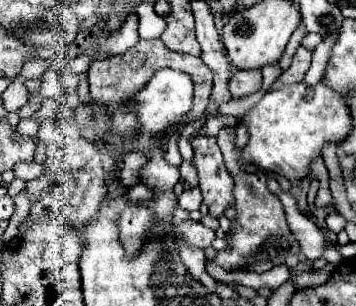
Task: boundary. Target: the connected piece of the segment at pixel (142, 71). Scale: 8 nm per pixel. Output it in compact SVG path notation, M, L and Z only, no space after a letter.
M140 38L138 44L134 48L130 48L128 52L112 56L108 60L94 62L90 66L90 70L88 70L88 82L90 82L90 94L92 94L94 102L98 102L100 106L104 106L104 108L110 110L112 122L126 136L130 136L134 132L134 128L138 124L138 118L132 112L124 112L124 106L128 104L130 96L134 96L138 90L142 90L146 86L146 82L154 76L154 72L160 70L160 68L164 68L164 66L182 70L182 72L190 74L192 80L194 80L194 108L186 116L186 120L196 120L198 116L204 116L204 110L206 110L208 98L210 98L210 90L212 90L212 72L210 72L210 68L206 64L202 64L202 60L196 58L196 56L178 54L174 50L168 50L162 40L142 40Z

